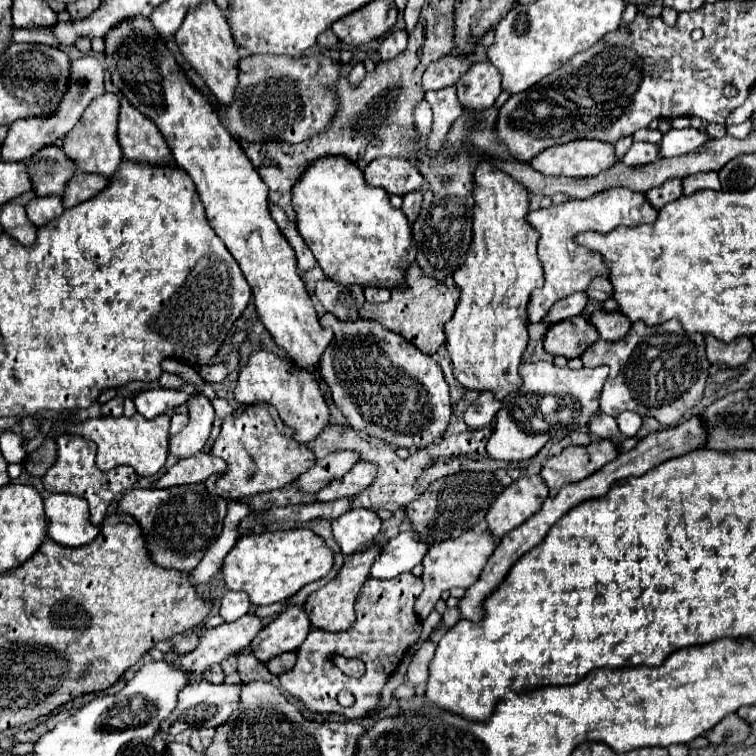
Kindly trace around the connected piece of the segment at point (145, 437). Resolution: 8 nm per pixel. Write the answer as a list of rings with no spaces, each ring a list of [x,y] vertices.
[[[138,412],[130,418],[118,416],[118,418],[92,418],[86,422],[80,422],[70,428],[72,434],[78,434],[82,438],[88,438],[96,442],[96,466],[102,472],[108,472],[116,466],[132,466],[138,476],[154,476],[166,462],[168,456],[168,428],[170,428],[170,416],[160,414],[154,420],[144,420]]]

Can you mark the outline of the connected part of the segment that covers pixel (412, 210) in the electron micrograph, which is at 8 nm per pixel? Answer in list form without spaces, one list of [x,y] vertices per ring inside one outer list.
[[[412,192],[412,194],[404,196],[402,212],[408,216],[410,222],[416,222],[416,218],[420,214],[420,206],[422,206],[422,192]]]

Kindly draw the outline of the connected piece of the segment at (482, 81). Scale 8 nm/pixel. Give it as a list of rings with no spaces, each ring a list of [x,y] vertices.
[[[492,62],[472,64],[456,82],[458,100],[466,110],[486,110],[500,96],[500,72]]]

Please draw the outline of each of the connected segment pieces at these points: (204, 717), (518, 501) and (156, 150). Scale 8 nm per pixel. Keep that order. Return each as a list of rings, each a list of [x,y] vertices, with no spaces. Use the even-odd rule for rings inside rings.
[[[200,680],[184,688],[180,692],[180,700],[176,706],[176,712],[172,712],[172,720],[164,720],[162,732],[166,734],[180,734],[188,728],[218,728],[220,724],[226,724],[226,720],[232,716],[232,712],[242,708],[240,700],[242,684],[210,684],[208,680]]]
[[[522,476],[504,488],[490,506],[486,514],[488,532],[500,540],[504,534],[522,526],[530,516],[534,516],[546,498],[548,488],[540,476]]]
[[[120,96],[118,142],[124,158],[140,162],[174,162],[156,124]]]

